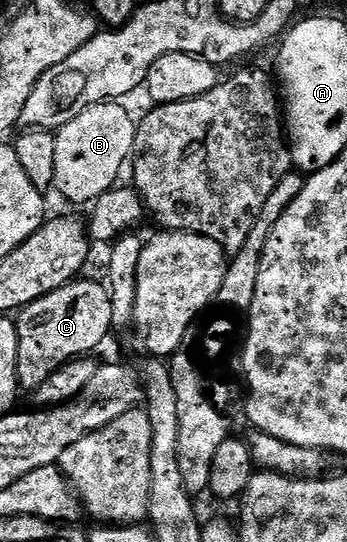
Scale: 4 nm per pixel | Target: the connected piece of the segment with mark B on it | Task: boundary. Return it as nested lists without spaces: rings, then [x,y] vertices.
[[[119,101],[99,102],[55,131],[54,190],[72,202],[91,204],[117,185],[120,169],[132,157],[137,123]]]

